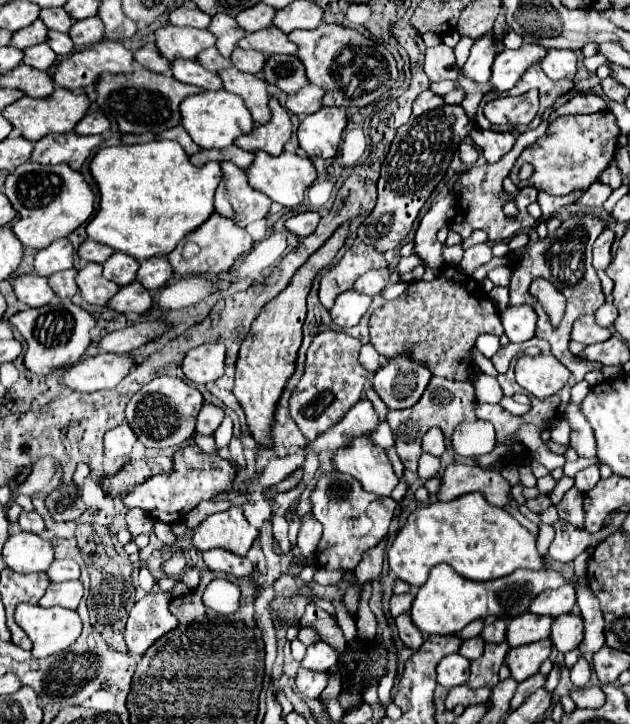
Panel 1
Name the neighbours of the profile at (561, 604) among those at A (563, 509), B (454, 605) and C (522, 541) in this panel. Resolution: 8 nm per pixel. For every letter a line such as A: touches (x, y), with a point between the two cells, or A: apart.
A: apart
B: touches (542, 593)
C: apart

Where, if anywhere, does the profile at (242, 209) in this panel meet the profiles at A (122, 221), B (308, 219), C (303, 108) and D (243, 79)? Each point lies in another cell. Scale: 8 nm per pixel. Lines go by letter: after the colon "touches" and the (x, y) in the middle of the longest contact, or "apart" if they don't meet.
A: touches (216, 187)
B: apart
C: apart
D: apart

